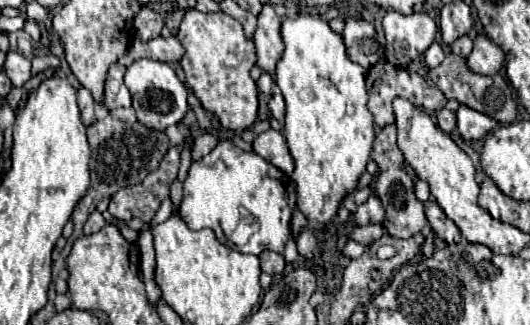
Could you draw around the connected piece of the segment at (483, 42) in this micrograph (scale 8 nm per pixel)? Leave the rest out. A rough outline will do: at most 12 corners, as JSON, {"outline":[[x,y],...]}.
{"outline":[[488,36],[474,38],[470,70],[496,74],[504,52]]}

